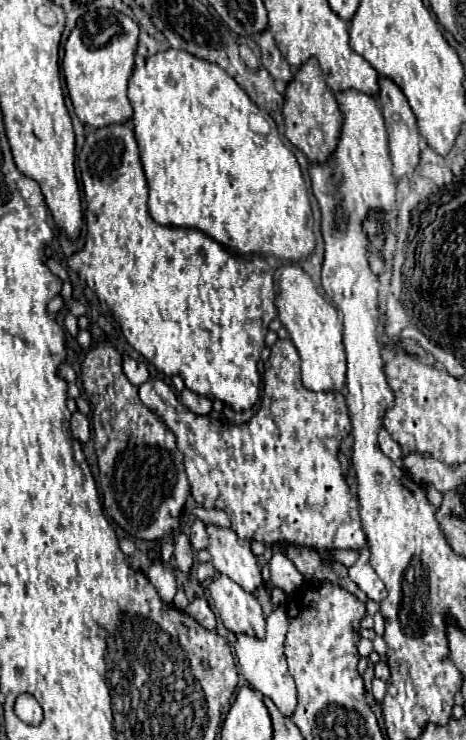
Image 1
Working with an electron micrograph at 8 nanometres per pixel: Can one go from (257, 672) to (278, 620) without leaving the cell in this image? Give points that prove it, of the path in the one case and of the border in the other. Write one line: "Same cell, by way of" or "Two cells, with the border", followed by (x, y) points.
Same cell, by way of (272, 646)

